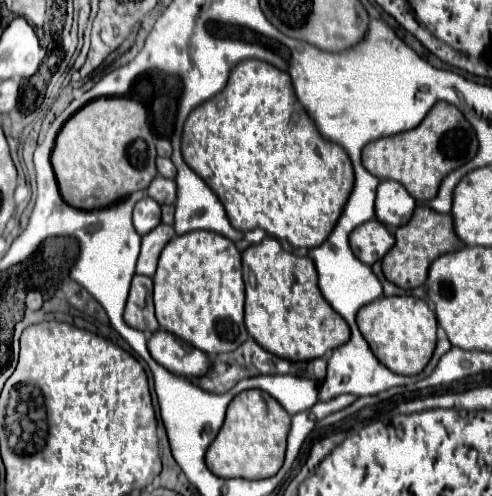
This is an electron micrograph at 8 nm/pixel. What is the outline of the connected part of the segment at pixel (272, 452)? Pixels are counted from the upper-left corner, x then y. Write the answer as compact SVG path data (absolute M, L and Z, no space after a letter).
M244 390L230 402L224 426L206 452L208 468L220 478L258 480L274 476L284 462L290 418L292 416L266 392Z

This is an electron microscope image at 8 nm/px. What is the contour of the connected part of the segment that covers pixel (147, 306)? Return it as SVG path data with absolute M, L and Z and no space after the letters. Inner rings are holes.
M136 274L132 280L130 296L124 310L124 320L128 326L142 330L146 336L154 334L160 326L154 316L154 304L152 304L152 278Z

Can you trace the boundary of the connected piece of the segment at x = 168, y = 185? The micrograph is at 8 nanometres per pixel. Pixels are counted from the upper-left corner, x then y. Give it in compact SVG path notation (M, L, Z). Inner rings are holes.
M156 176L146 192L158 204L174 204L176 202L176 182L174 180L168 180L164 176Z

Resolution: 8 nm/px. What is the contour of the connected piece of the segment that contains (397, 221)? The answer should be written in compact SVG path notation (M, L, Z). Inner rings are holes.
M382 180L376 194L376 218L388 228L400 228L408 224L412 212L416 208L416 200L408 194L408 190L400 182Z

